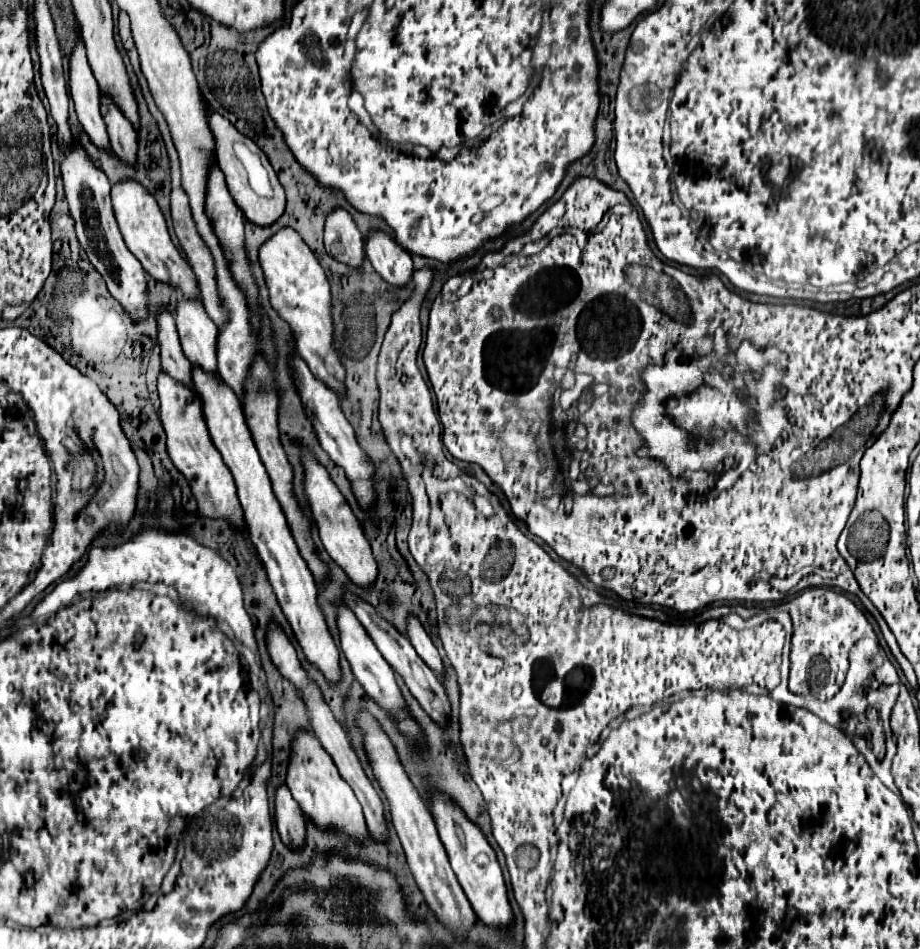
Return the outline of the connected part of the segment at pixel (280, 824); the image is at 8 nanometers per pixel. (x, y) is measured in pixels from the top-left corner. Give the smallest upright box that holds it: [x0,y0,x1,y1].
[275,783,305,847]

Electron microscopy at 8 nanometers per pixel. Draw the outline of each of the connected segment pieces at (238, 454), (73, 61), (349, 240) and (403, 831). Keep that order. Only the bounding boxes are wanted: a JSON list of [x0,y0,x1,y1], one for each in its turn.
[[191,365,339,683],[69,35,109,149],[325,207,363,267],[353,707,473,929]]

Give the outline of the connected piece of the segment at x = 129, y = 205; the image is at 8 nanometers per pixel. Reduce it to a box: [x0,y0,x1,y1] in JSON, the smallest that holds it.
[111,179,201,299]

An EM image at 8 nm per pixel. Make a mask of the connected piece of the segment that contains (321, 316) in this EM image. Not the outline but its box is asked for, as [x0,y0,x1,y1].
[259,227,345,393]

